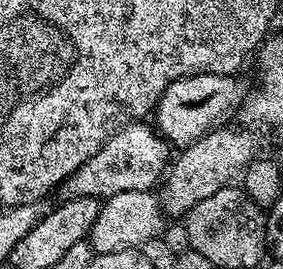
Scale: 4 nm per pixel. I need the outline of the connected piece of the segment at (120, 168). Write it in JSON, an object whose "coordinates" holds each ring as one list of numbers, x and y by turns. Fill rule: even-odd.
{"coordinates":[[133,122,117,128,105,140,104,145,83,166,62,185,65,197,94,196,107,198,122,194,122,190,155,189,158,181,165,175,170,164,170,145,151,123],[157,179,157,180,156,180],[156,184,156,185,155,185]]}

